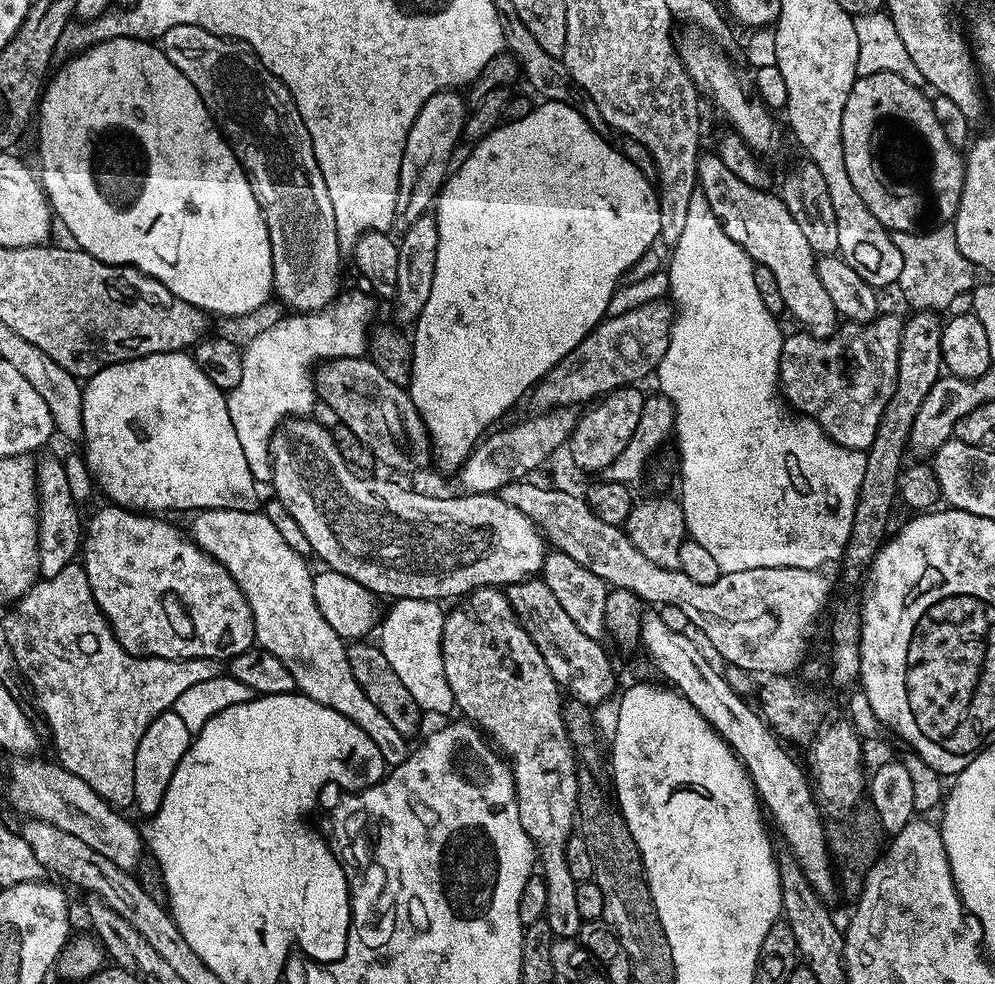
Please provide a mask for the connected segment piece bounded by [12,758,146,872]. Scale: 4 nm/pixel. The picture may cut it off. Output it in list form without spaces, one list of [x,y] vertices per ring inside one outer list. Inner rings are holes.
[[[40,758],[17,759],[12,768],[12,800],[25,812],[23,815],[66,830],[66,834],[74,834],[74,838],[82,838],[86,846],[102,854],[102,858],[110,858],[114,866],[126,872],[135,870],[146,852],[141,829],[135,828],[123,811],[107,804],[82,778],[70,774],[59,762],[47,764],[36,759]]]

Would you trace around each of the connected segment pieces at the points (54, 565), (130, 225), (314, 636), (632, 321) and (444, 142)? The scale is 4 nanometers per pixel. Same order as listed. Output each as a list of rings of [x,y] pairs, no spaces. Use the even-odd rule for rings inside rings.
[[[59,457],[41,459],[37,463],[37,496],[40,498],[39,566],[41,577],[48,579],[75,561],[82,548],[84,533],[78,512],[80,506],[70,491],[65,466]]]
[[[118,37],[113,40],[102,40],[98,46],[89,47],[86,52],[69,60],[61,67],[60,73],[53,75],[47,81],[38,105],[38,124],[40,120],[40,160],[44,165],[38,168],[38,176],[49,203],[52,205],[55,217],[64,223],[64,228],[73,236],[75,247],[89,252],[107,264],[115,264],[125,268],[137,268],[145,276],[154,278],[166,286],[166,290],[173,292],[182,302],[190,302],[190,306],[198,306],[203,312],[216,316],[248,316],[256,312],[268,299],[274,296],[274,262],[272,261],[272,247],[270,234],[266,230],[266,218],[258,206],[258,198],[252,189],[252,183],[244,173],[244,167],[232,152],[232,145],[221,132],[216,121],[213,120],[206,102],[194,90],[190,78],[166,58],[163,47],[146,40],[135,40],[133,37]],[[108,128],[116,128],[116,132],[128,132],[128,136],[136,136],[144,148],[148,148],[148,184],[144,184],[144,196],[132,204],[132,208],[112,208],[104,196],[100,196],[100,188],[96,188],[96,180],[92,180],[92,147],[100,144],[100,156],[108,152]]]
[[[205,508],[197,511],[192,518],[191,540],[203,552],[213,556],[219,564],[223,564],[224,569],[234,578],[234,582],[238,582],[252,611],[252,621],[256,627],[255,643],[270,654],[274,654],[274,658],[286,662],[286,668],[290,670],[290,674],[294,674],[294,682],[300,695],[314,698],[314,702],[322,702],[322,706],[330,706],[330,710],[338,710],[338,714],[350,718],[354,726],[362,726],[362,730],[370,734],[374,746],[378,746],[378,750],[384,752],[385,765],[395,766],[406,762],[406,758],[410,755],[409,737],[398,734],[398,729],[390,723],[390,718],[386,718],[386,714],[382,714],[382,710],[378,710],[378,706],[374,706],[374,702],[366,698],[362,686],[354,682],[354,674],[350,674],[348,644],[344,638],[334,632],[333,627],[318,610],[312,585],[314,572],[308,569],[309,561],[286,544],[277,527],[270,522],[270,518],[264,515],[263,511],[243,512],[225,508]]]
[[[663,299],[652,300],[618,317],[607,317],[589,332],[588,337],[570,354],[566,354],[540,379],[530,392],[530,401],[537,413],[554,408],[577,406],[586,400],[603,398],[617,388],[635,385],[643,376],[651,377],[666,354],[668,337],[672,334],[674,308]]]
[[[449,90],[431,96],[422,106],[422,110],[418,110],[418,118],[414,118],[410,134],[406,134],[406,146],[402,150],[402,166],[398,174],[396,203],[396,218],[401,225],[410,225],[426,215],[435,205],[444,181],[450,175],[452,155],[456,152],[456,143],[461,143],[464,121],[470,115],[470,108],[464,105],[460,94],[459,91]]]

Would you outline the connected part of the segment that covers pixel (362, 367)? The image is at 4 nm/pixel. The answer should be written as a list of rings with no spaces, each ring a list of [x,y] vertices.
[[[344,356],[340,360],[321,363],[315,373],[314,383],[318,389],[319,399],[323,403],[324,400],[328,403],[329,410],[336,415],[335,419],[339,423],[354,430],[354,435],[368,447],[370,454],[374,454],[377,465],[385,464],[396,472],[416,472],[419,468],[427,466],[428,452],[430,456],[429,427],[418,414],[407,387],[390,382],[390,378],[386,378],[386,374],[382,374],[382,370],[374,366],[372,359],[364,356],[354,358]]]

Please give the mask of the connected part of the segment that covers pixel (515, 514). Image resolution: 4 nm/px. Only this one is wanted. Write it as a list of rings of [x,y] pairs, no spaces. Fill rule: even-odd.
[[[316,418],[285,419],[284,423],[272,435],[272,482],[270,488],[274,496],[285,504],[286,510],[298,522],[298,526],[302,528],[303,533],[310,541],[315,558],[321,560],[321,565],[354,579],[355,582],[361,583],[362,586],[375,593],[377,597],[392,596],[393,601],[418,598],[419,600],[445,602],[444,600],[450,599],[451,596],[463,598],[469,592],[473,592],[475,588],[516,584],[520,580],[535,577],[543,569],[546,555],[545,537],[537,528],[536,523],[530,518],[526,518],[526,514],[522,514],[522,510],[514,510],[514,506],[510,506],[498,494],[470,492],[459,494],[460,496],[427,496],[424,492],[403,488],[402,485],[395,484],[392,480],[371,480],[372,478],[371,475],[357,472],[355,468],[351,468],[344,461],[342,454],[338,454],[338,446],[334,446],[331,431],[327,427],[323,428]]]

